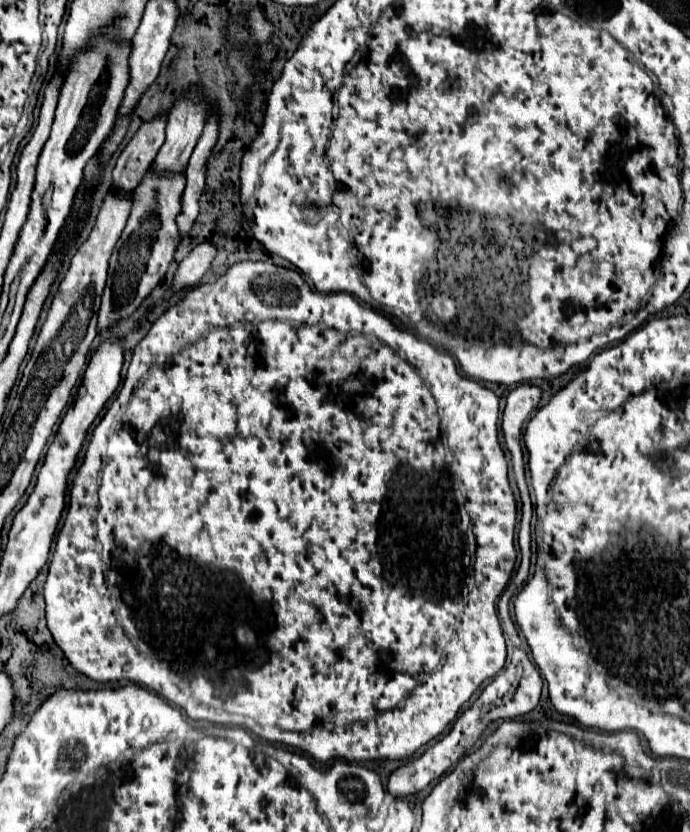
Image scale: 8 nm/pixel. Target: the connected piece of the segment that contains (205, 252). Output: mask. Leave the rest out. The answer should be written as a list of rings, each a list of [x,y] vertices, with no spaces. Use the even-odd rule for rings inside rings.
[[[205,241],[205,243],[197,245],[197,247],[181,261],[171,289],[173,289],[173,291],[179,291],[181,287],[195,285],[195,283],[205,275],[205,271],[211,267],[215,255],[217,255],[217,245],[215,245],[215,243]]]

